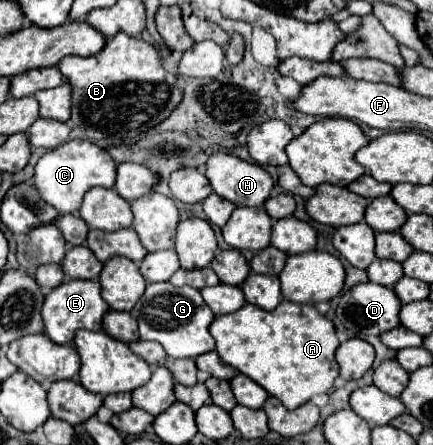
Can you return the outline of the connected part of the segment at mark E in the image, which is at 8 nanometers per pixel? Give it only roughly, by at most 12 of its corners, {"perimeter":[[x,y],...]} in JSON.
{"perimeter":[[67,279],[45,295],[45,335],[73,343],[99,331],[99,281]]}

